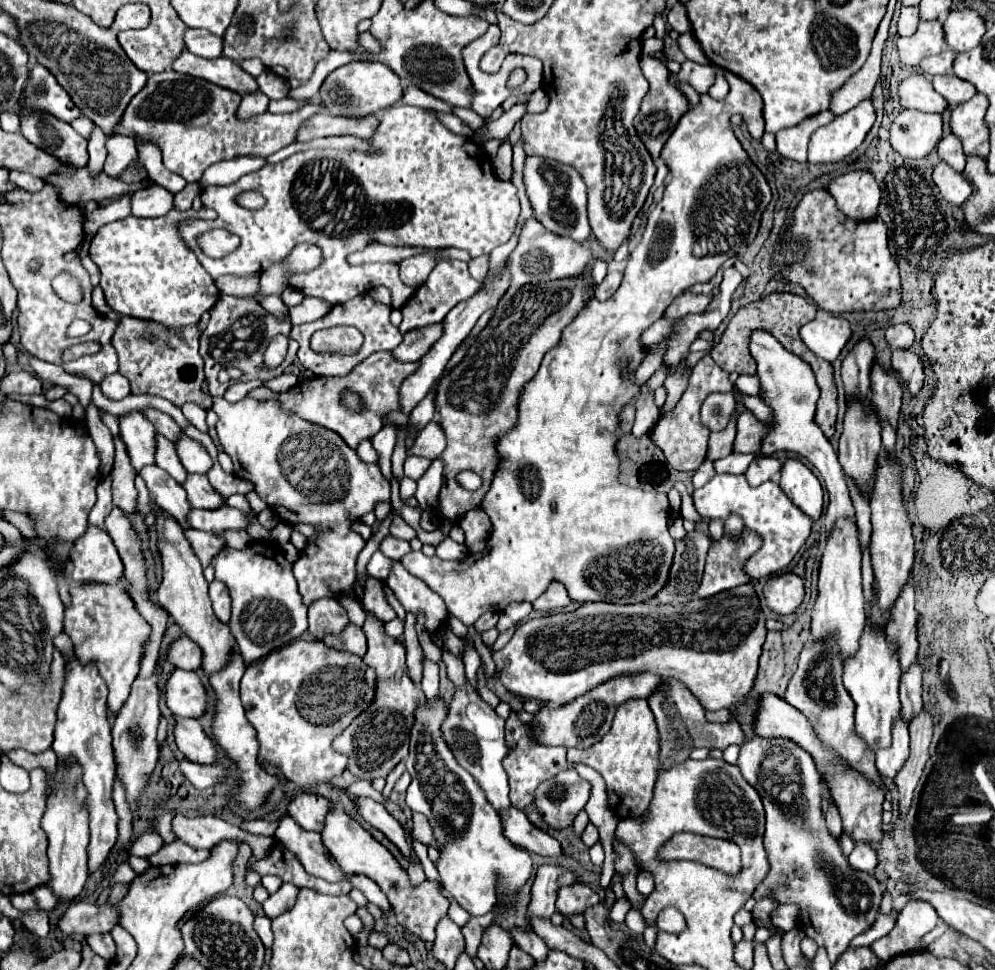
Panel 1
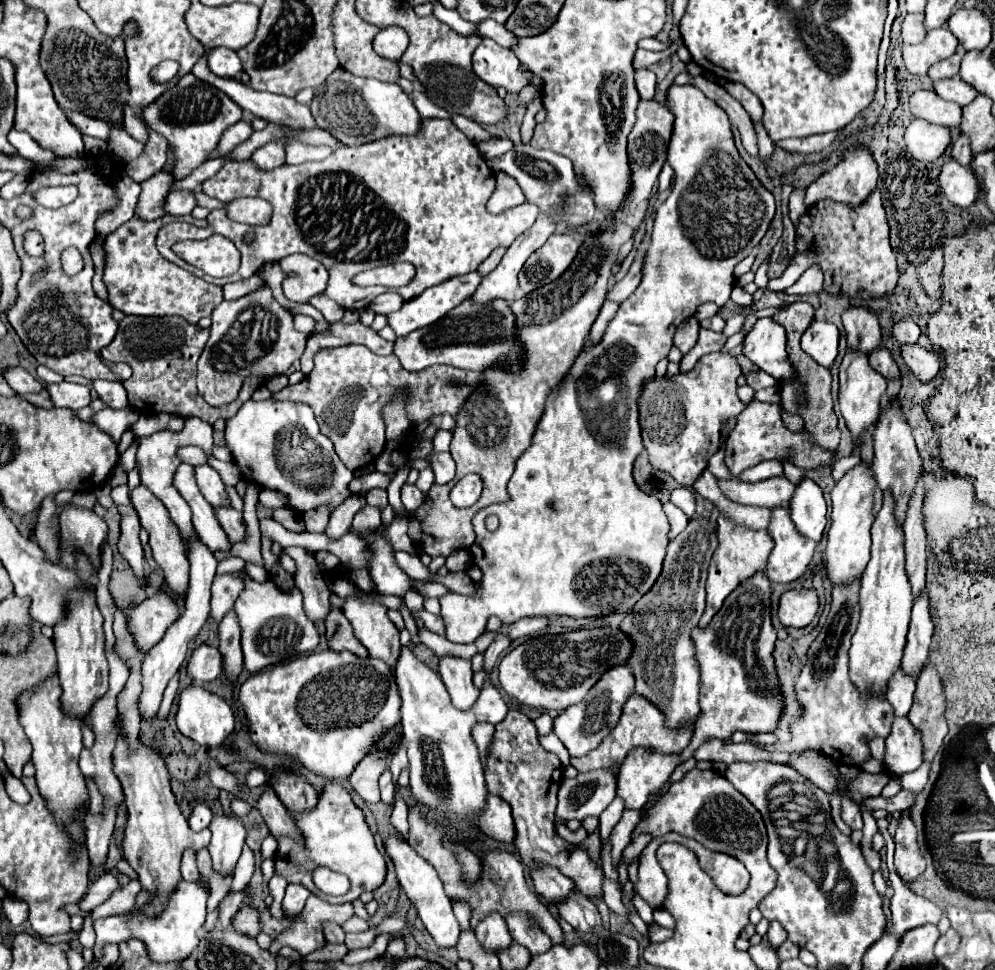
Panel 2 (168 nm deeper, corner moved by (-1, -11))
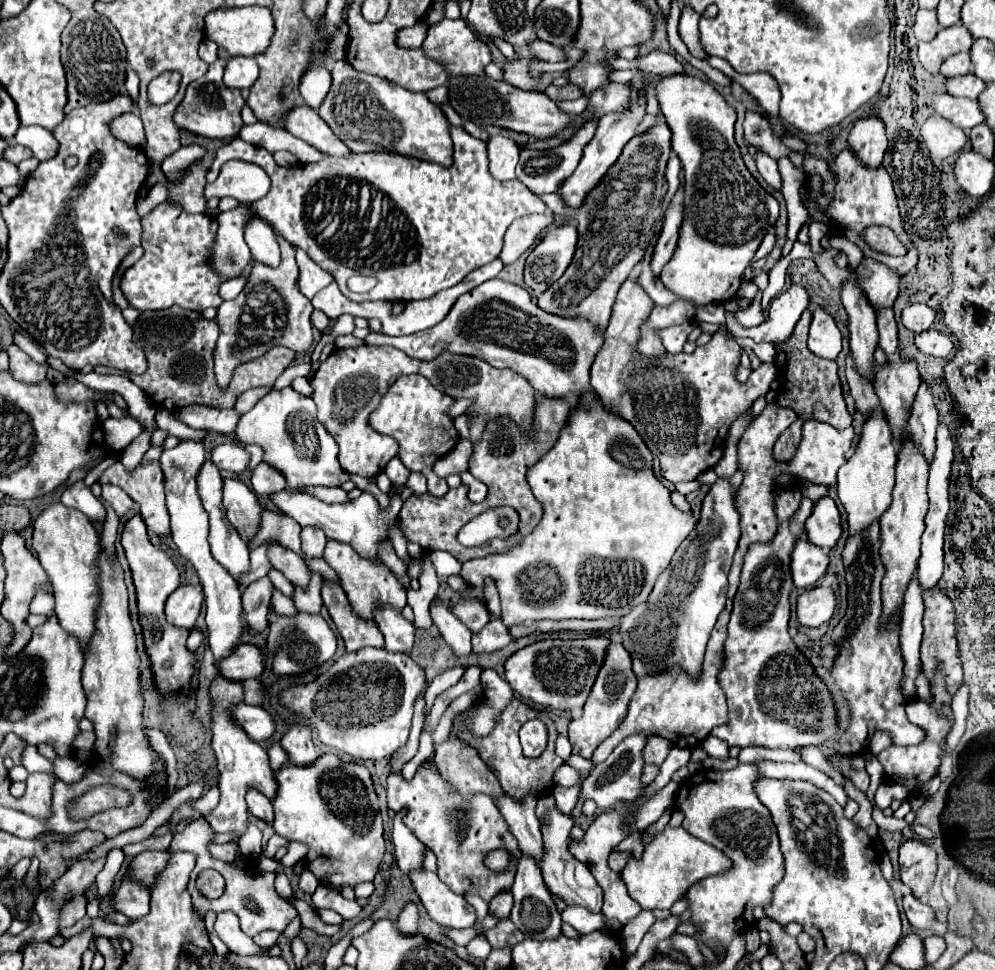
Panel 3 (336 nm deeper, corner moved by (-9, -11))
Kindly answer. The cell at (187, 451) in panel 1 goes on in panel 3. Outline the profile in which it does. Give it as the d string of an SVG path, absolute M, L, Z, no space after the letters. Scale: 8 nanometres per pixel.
M224 480L224 508L228 512L230 524L236 528L244 542L250 542L262 522L264 508L258 504L256 494L240 480Z

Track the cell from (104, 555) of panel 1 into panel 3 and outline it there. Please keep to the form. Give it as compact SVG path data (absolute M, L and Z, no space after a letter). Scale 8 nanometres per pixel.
M82 480L64 490L62 504L84 512L92 522L104 522L104 518L106 518L106 510L102 506L102 502L92 494L92 490L88 486L84 486Z

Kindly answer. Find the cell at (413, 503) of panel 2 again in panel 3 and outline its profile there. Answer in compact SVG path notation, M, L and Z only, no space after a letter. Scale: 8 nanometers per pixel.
M410 472L406 486L410 486L414 490L414 494L422 494L422 492L426 492L426 478L420 472Z

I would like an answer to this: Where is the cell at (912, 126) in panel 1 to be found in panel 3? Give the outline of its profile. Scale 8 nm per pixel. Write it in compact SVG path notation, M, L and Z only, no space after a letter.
M938 114L930 116L922 124L920 132L934 158L948 158L948 156L960 152L968 142L968 136L962 128L954 126L950 120L944 120Z

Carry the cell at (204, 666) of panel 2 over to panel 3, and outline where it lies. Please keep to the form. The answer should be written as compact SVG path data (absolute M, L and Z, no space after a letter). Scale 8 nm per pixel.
M240 644L224 664L220 664L220 672L230 680L248 680L260 678L266 668L266 654L254 644Z

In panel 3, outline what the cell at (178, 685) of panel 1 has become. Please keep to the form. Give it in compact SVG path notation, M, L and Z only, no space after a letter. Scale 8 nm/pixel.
M240 704L240 708L236 708L236 718L240 720L240 726L248 732L248 736L252 736L252 740L256 742L266 742L276 732L274 718L260 706Z

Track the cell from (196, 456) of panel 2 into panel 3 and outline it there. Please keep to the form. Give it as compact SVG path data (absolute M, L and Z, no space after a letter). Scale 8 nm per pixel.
M224 442L224 444L220 444L220 446L216 446L212 450L212 462L220 470L228 470L228 472L234 472L234 474L242 474L248 468L250 454L246 452L246 448L242 444Z

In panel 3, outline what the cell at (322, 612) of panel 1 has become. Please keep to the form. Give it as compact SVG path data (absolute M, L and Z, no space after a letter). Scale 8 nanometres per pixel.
M312 526L302 528L302 550L306 558L322 558L324 544L326 544L326 536L324 532L320 532L320 528L312 528Z

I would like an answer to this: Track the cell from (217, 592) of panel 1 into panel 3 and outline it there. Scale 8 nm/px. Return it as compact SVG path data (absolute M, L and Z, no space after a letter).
M262 544L254 550L250 550L250 572L248 572L248 584L252 580L258 580L258 578L264 578L268 574L268 570L272 568L270 560L268 560L268 548L272 544Z

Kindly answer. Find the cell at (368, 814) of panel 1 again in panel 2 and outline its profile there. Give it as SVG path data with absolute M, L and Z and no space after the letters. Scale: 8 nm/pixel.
M390 836L384 840L384 846L386 846L386 852L388 856L392 858L394 866L396 866L396 874L398 874L398 880L400 880L400 886L402 890L406 892L408 900L414 902L416 910L418 910L418 918L424 922L428 934L434 938L436 946L440 950L446 950L446 948L454 948L456 942L458 942L458 936L460 936L460 928L458 928L458 920L452 912L452 906L450 906L450 900L440 884L440 878L436 876L436 870L426 862L422 860L412 848L410 844L400 838L400 836Z

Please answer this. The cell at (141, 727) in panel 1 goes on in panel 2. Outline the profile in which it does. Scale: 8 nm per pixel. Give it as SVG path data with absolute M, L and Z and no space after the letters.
M198 534L192 536L192 540L188 540L188 560L190 560L190 588L186 596L184 614L168 628L164 638L142 660L142 692L138 698L138 710L140 710L142 722L152 722L156 718L158 708L162 704L162 694L186 658L190 638L194 638L200 632L210 612L210 584L216 576L216 560L210 548L200 542Z

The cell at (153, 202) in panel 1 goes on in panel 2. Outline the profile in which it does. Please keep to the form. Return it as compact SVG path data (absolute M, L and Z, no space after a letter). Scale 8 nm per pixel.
M178 190L178 192L170 192L164 200L164 212L170 216L184 216L190 214L192 208L196 206L192 192L190 190Z

